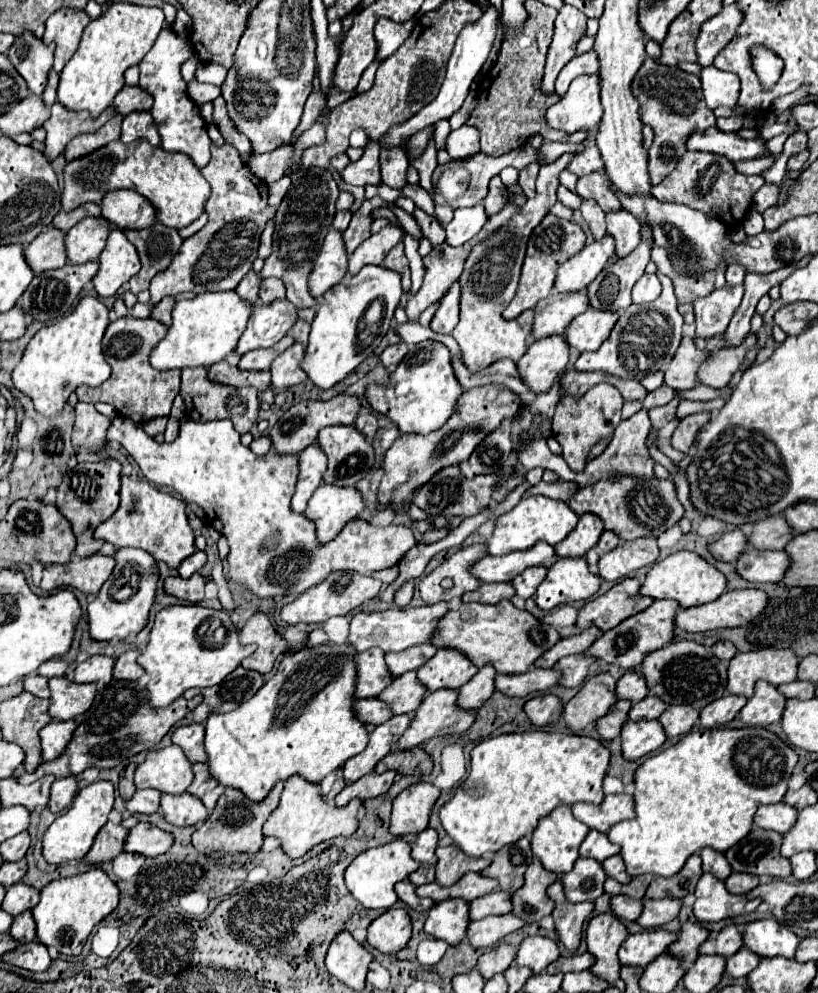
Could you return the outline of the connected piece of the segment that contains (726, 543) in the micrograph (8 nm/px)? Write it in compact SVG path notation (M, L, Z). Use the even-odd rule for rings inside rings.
M734 529L730 533L724 533L718 541L714 541L710 545L710 553L722 561L736 561L748 547L748 537L740 529Z

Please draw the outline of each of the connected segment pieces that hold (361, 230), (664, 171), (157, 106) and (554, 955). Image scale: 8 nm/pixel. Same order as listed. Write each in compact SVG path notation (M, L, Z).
M374 197L374 199L364 201L362 207L360 207L358 211L354 211L348 229L344 231L344 241L346 241L348 255L354 253L354 249L356 249L364 239L370 237L370 223L368 223L370 213L372 213L376 207L386 207L386 205L388 205L386 201L382 201L380 197Z
M648 57L644 61L644 65L640 67L640 71L636 73L634 81L632 81L632 91L634 91L634 97L638 99L640 103L640 119L644 125L650 125L654 129L654 143L652 147L648 149L648 157L650 157L650 163L648 163L648 169L650 169L650 179L652 179L652 185L658 185L662 183L678 165L678 161L682 159L682 155L686 153L686 141L688 137L694 133L694 131L706 131L708 127L716 127L716 115L714 111L710 111L704 103L704 97L702 97L702 83L700 83L700 77L698 75L690 75L682 69L676 69L676 67L668 67L668 65L662 65L658 61L654 61L652 57Z
M162 29L152 49L140 61L140 87L144 87L148 93L154 95L154 105L150 113L154 117L154 123L158 125L158 133L162 139L160 145L166 151L186 153L196 163L196 167L202 169L210 161L210 137L206 133L206 123L200 115L200 109L188 97L186 83L180 75L182 63L192 55L194 49L188 37L176 35L172 29Z
M526 937L520 943L516 963L522 967L532 969L534 973L540 973L548 967L548 963L556 961L560 957L558 945L548 937Z

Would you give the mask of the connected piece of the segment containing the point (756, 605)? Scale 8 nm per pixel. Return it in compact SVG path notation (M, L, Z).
M762 589L726 591L712 603L678 611L676 629L680 631L712 631L722 627L742 627L764 611L768 595Z

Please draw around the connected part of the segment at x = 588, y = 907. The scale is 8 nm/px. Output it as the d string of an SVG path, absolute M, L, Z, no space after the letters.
M556 881L548 887L548 897L556 903L552 917L554 917L554 927L556 927L556 933L560 937L560 943L570 953L574 953L580 945L580 939L582 939L584 919L594 909L594 903L576 903L576 905L568 903L568 899L564 897L560 881Z

